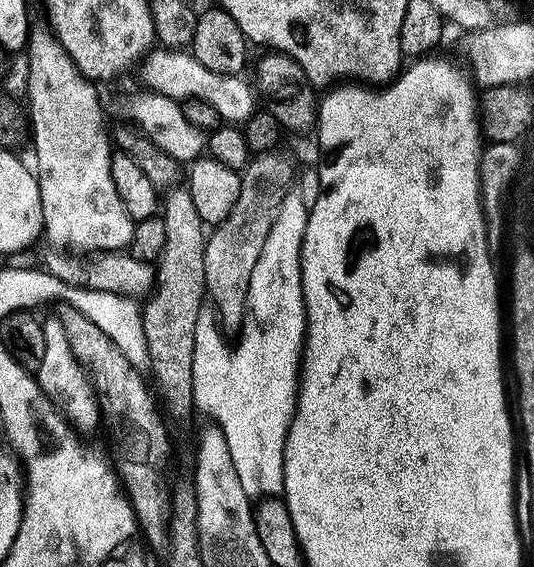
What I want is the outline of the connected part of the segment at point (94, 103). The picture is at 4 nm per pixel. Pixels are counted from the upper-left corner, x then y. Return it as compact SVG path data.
M34 27L30 31L25 54L29 56L27 118L33 122L33 148L37 151L35 175L38 194L41 196L44 235L46 233L55 243L63 244L59 246L68 246L81 254L128 249L135 222L127 214L123 202L119 202L115 182L111 182L113 152L107 126L105 130L105 116L101 113L101 100L96 90L98 87L75 67L52 31L42 28Z

